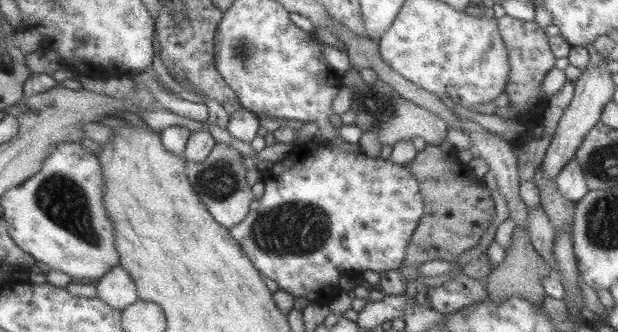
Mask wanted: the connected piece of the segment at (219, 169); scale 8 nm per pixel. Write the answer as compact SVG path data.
M215 143L210 154L201 162L185 161L185 171L191 188L205 205L208 213L223 228L234 227L249 210L255 199L246 181L243 155L225 143Z

